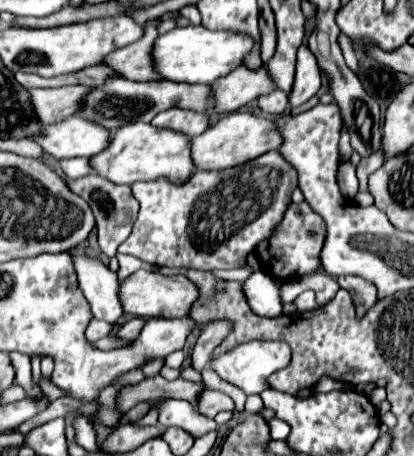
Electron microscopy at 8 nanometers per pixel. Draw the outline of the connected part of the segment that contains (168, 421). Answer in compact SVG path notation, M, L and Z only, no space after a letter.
M166 399L160 403L160 423L162 427L180 427L186 429L194 439L216 431L218 425L214 419L204 417L190 401L184 399Z

